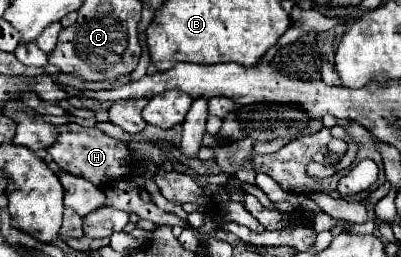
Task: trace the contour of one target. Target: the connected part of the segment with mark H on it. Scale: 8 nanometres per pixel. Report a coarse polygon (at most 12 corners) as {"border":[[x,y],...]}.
{"border":[[61,124],[47,148],[65,172],[95,186],[131,174],[129,146]]}

